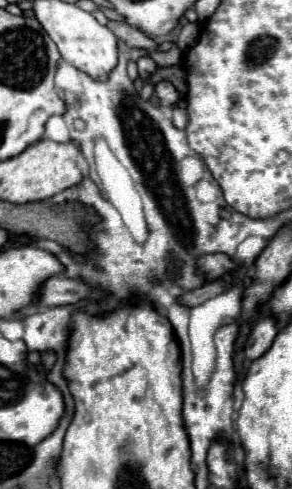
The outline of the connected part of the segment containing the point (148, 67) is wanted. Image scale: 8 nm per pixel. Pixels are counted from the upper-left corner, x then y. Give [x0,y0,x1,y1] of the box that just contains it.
[136,57,156,81]

